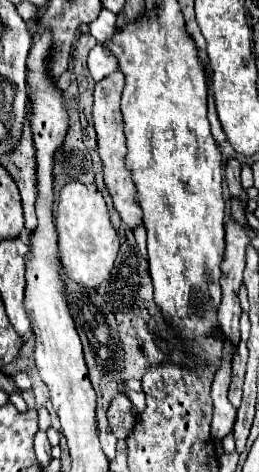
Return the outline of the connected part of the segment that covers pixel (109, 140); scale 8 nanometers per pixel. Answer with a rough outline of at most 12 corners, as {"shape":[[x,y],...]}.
{"shape":[[114,71],[96,83],[92,123],[104,183],[132,231],[142,223],[124,165],[120,93]]}

